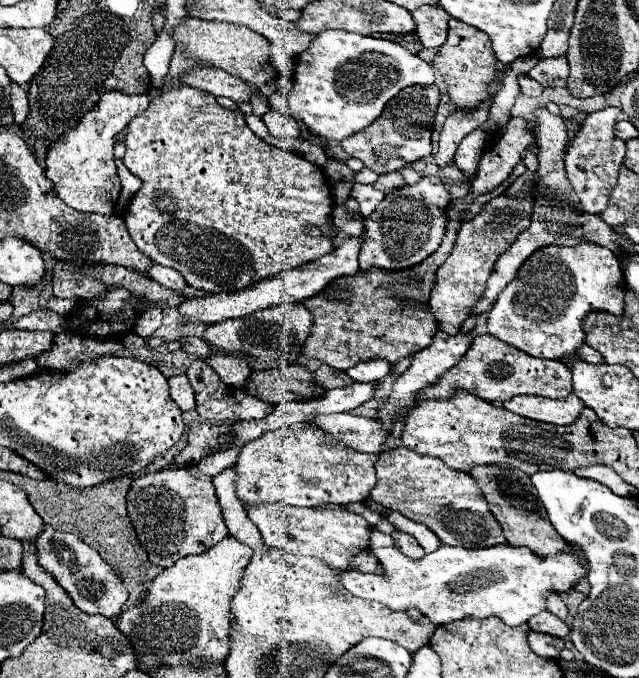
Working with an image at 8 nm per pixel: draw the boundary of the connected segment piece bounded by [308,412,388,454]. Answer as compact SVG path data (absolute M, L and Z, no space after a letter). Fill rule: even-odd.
M348 412L316 414L308 422L330 432L336 440L340 440L346 446L352 446L354 450L360 450L360 452L380 454L384 450L382 444L388 438L388 434L380 428L380 424L374 418L360 418L360 416L352 416Z

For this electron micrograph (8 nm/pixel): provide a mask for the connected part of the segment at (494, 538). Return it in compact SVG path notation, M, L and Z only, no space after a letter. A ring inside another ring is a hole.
M398 446L394 450L386 450L380 454L376 462L376 472L378 472L378 482L372 488L372 494L368 494L368 502L376 502L384 508L398 510L406 518L426 524L444 544L450 546L464 546L464 548L488 548L496 544L504 544L504 534L492 512L488 510L488 502L484 494L480 492L478 484L474 482L472 476L460 470L448 468L444 462L428 456L420 456L414 450L408 450L406 446Z

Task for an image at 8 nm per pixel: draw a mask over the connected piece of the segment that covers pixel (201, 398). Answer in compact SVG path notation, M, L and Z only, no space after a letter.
M200 358L188 360L186 362L186 376L196 392L198 414L210 422L214 422L214 420L234 420L234 422L236 420L260 420L274 410L272 404L266 404L264 400L248 396L240 388L230 388L224 382L220 382L220 376L206 364L206 360L200 360Z

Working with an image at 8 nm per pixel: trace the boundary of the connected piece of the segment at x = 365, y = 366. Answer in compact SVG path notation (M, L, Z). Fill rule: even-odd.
M374 358L372 362L360 362L348 370L348 376L354 382L376 382L390 372L390 363L382 358Z

